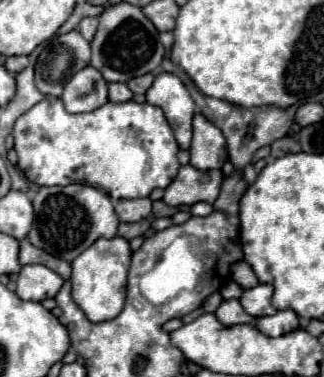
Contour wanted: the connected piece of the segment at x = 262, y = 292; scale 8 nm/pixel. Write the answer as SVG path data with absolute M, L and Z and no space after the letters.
M259 283L253 289L245 289L239 301L251 317L265 317L277 313L277 309L271 305L271 295L273 295L273 285Z

